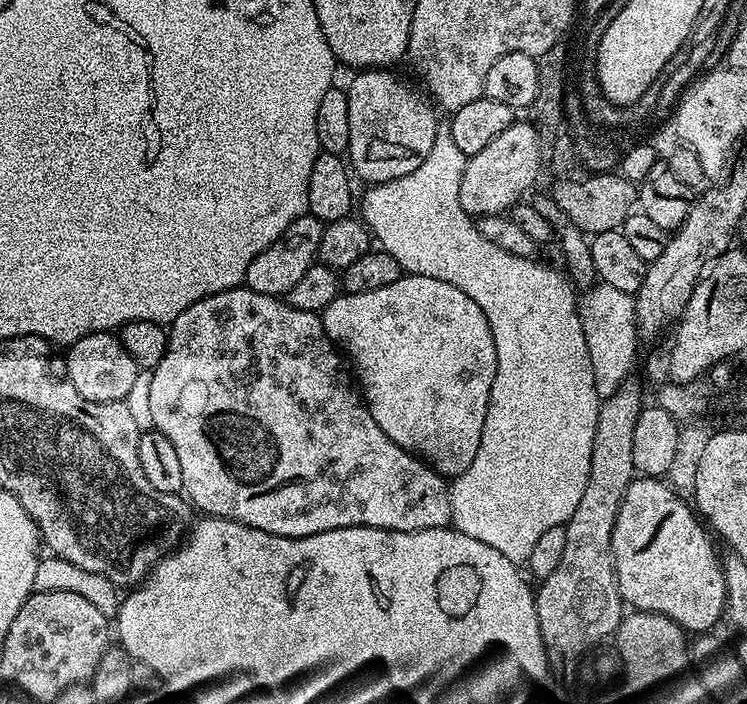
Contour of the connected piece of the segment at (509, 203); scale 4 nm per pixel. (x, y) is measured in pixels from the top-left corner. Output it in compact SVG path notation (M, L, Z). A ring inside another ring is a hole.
M514 122L506 130L502 130L502 134L498 134L498 138L490 142L490 146L467 157L462 182L454 188L462 202L462 210L466 210L473 218L507 213L529 195L528 187L542 171L539 156L540 137L531 123Z

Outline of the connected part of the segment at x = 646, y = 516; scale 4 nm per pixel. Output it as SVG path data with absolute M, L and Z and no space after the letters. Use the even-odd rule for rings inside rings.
M640 476L633 479L622 498L612 535L616 585L625 605L642 612L662 614L678 622L685 633L708 634L719 622L720 615L723 617L726 612L728 585L725 573L721 561L716 561L716 552L712 549L713 537L706 531L689 501L687 504L670 485L664 483L668 482L654 476Z

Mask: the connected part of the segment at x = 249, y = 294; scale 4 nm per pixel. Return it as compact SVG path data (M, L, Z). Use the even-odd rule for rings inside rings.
M241 286L194 302L194 306L182 310L182 314L172 320L167 334L166 354L149 375L152 377L148 380L148 416L152 419L151 427L170 438L170 443L174 445L178 463L182 466L182 492L193 509L201 508L201 513L209 516L236 520L239 524L279 536L313 536L339 528L385 528L417 532L451 525L452 493L449 481L429 468L419 456L413 456L386 438L386 434L382 434L382 426L370 418L368 405L358 395L349 369L340 365L341 353L326 334L317 313L298 310L290 306L287 299L258 294L247 286Z

